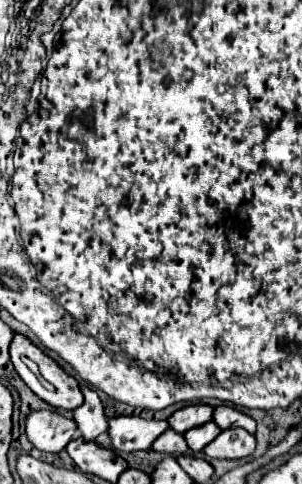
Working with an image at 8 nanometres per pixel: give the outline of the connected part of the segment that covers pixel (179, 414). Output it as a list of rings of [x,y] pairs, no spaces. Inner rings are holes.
[[[187,405],[179,411],[175,411],[167,419],[167,423],[171,425],[173,431],[183,433],[183,431],[189,431],[191,427],[199,427],[199,425],[211,421],[211,411],[213,409],[209,405]]]

